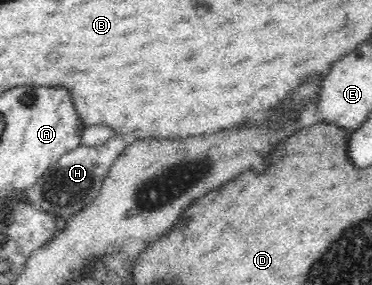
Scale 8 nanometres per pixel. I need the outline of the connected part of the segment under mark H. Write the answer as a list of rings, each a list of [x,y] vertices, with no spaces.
[[[121,136],[110,137],[101,145],[81,145],[69,153],[65,153],[59,158],[59,161],[56,161],[55,165],[49,166],[36,185],[23,192],[25,202],[62,219],[67,220],[69,217],[77,215],[98,197],[110,167],[125,151],[129,140],[123,139]]]

